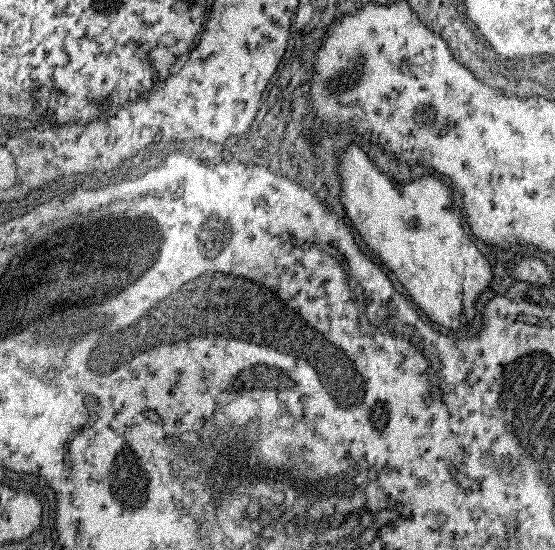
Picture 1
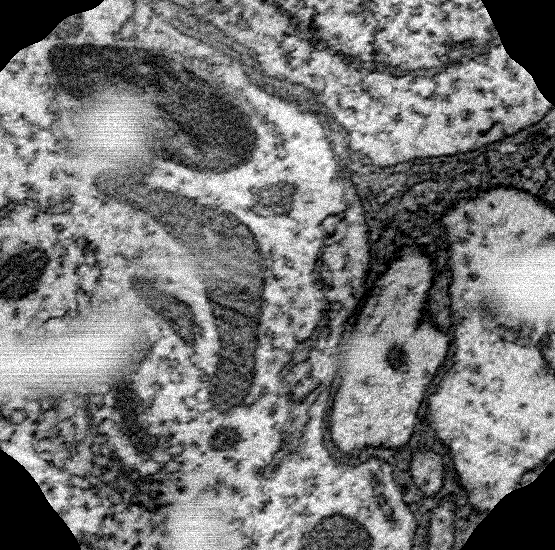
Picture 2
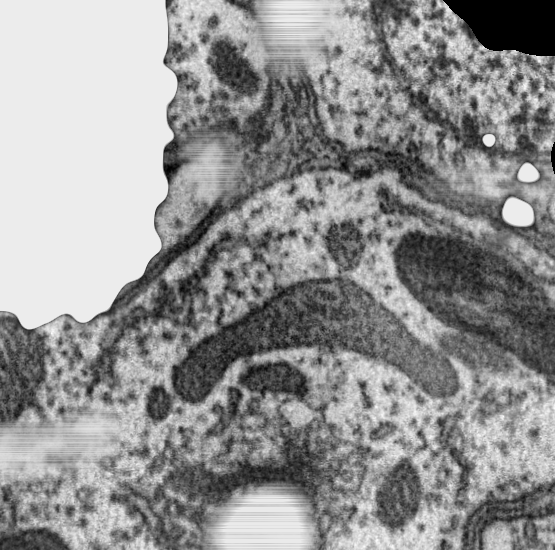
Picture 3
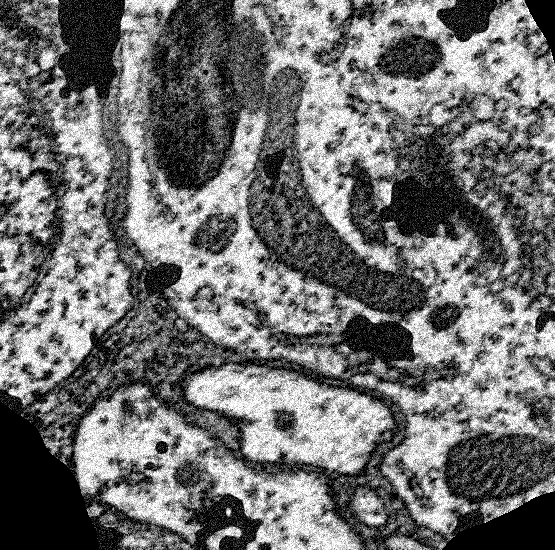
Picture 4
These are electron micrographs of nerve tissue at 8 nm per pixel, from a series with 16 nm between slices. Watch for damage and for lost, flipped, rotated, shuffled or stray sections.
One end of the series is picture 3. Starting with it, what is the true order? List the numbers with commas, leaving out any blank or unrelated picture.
3, 1, 4, 2

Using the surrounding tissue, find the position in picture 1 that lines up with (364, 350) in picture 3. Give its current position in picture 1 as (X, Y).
(181, 338)

